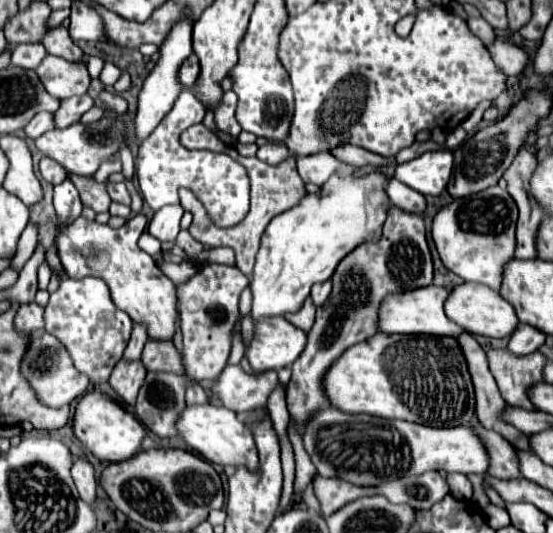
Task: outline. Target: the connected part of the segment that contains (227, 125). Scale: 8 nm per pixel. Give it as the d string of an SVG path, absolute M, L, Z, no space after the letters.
M226 91L222 95L222 101L214 109L214 123L222 133L228 133L236 139L242 129L240 129L238 121L234 119L234 109L236 109L236 97L232 91Z

